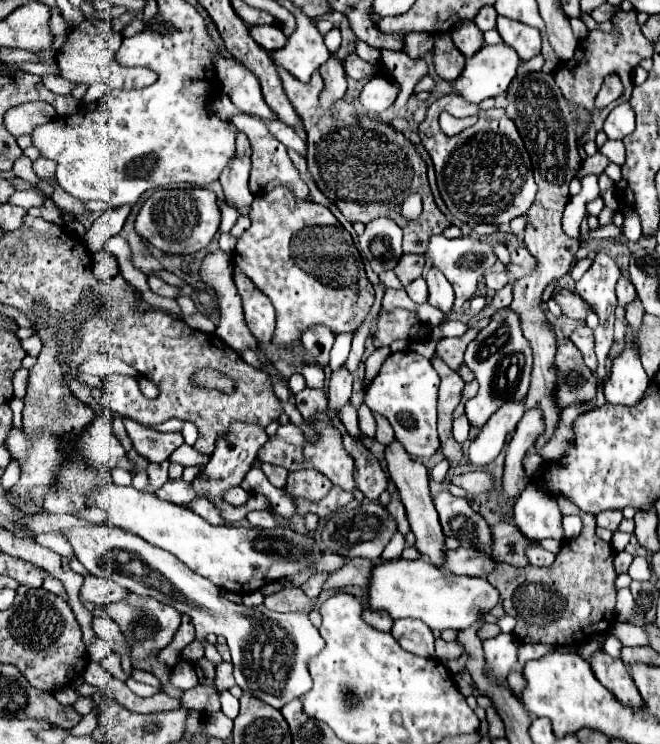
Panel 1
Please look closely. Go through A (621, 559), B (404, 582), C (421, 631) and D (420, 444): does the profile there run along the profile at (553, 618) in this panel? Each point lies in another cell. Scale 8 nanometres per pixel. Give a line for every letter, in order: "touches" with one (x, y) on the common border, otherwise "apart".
A: touches (613, 564)
B: touches (494, 587)
C: apart
D: apart

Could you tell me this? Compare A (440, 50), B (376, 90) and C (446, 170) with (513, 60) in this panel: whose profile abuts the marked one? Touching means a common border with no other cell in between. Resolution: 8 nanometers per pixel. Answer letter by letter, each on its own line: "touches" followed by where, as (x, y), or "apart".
A: touches (461, 71)
B: apart
C: touches (466, 100)

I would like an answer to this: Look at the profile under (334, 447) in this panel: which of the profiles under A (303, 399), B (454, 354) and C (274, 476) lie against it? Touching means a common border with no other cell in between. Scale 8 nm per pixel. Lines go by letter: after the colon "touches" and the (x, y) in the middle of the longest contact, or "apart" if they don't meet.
A: touches (316, 414)
B: apart
C: touches (275, 463)

